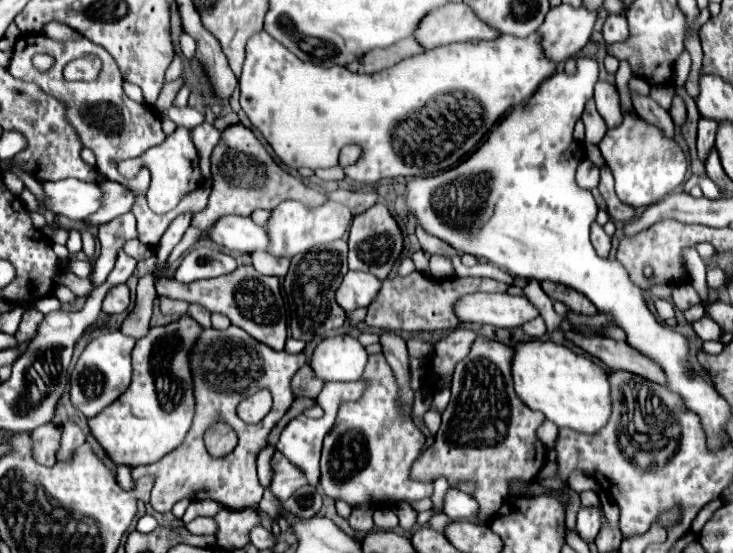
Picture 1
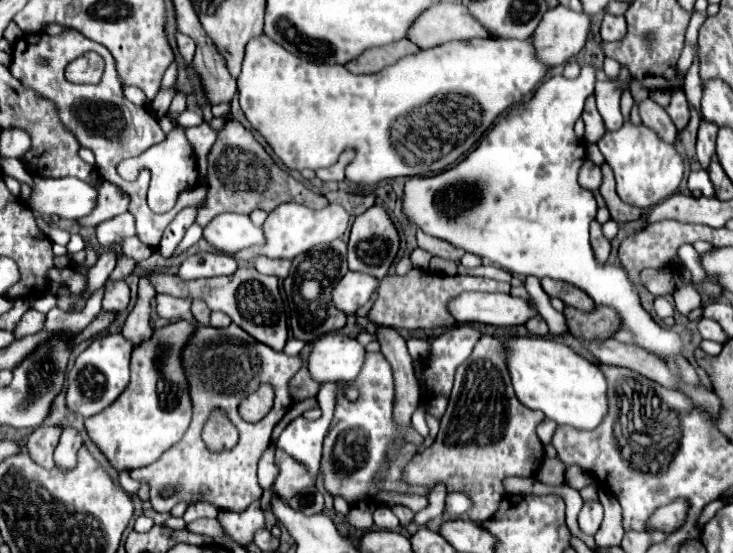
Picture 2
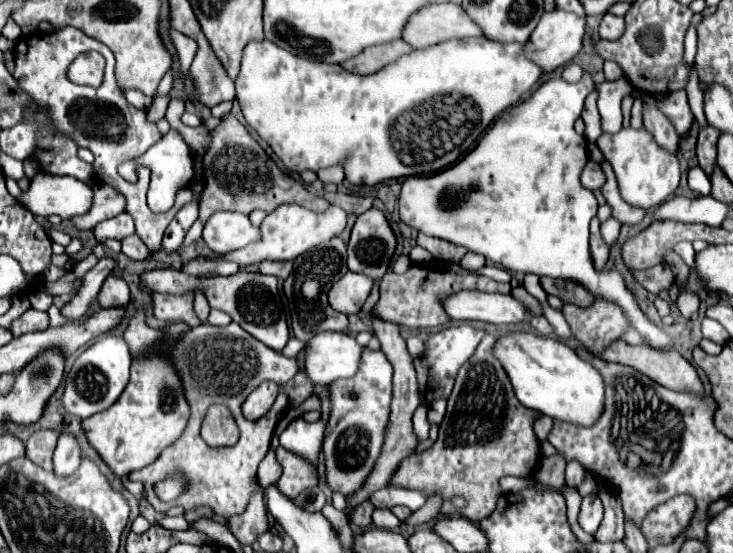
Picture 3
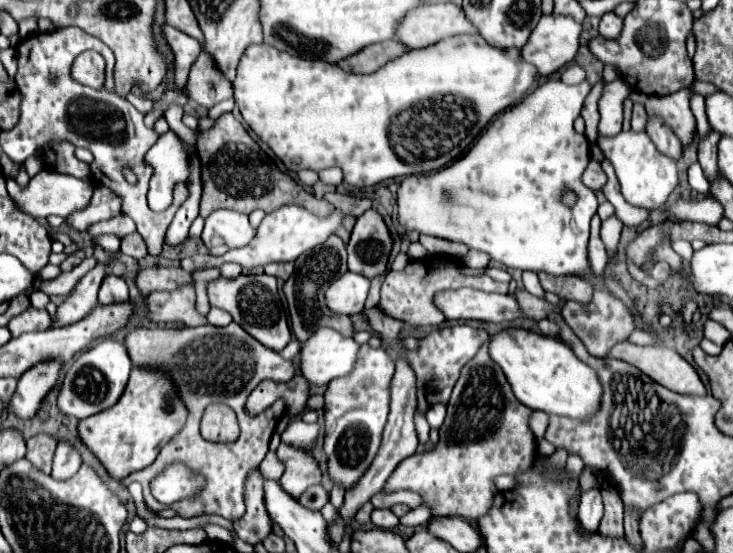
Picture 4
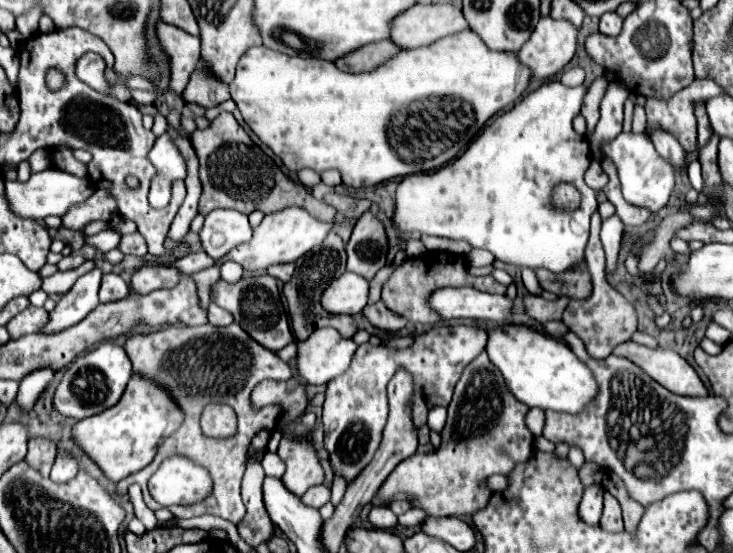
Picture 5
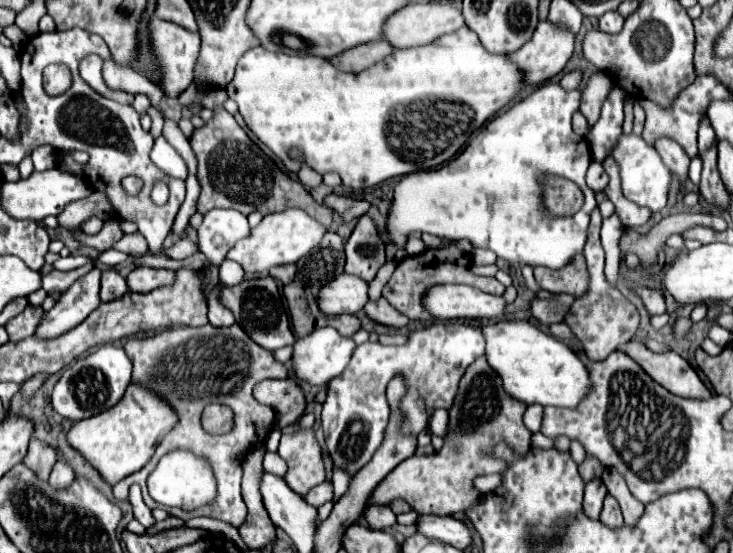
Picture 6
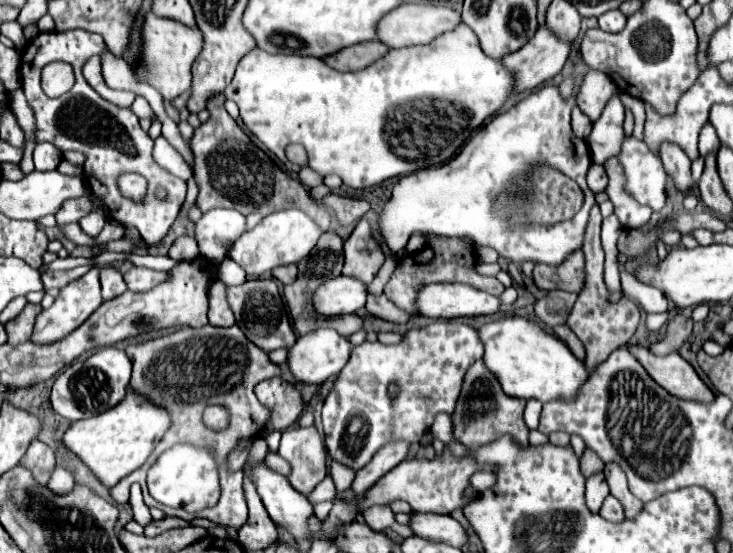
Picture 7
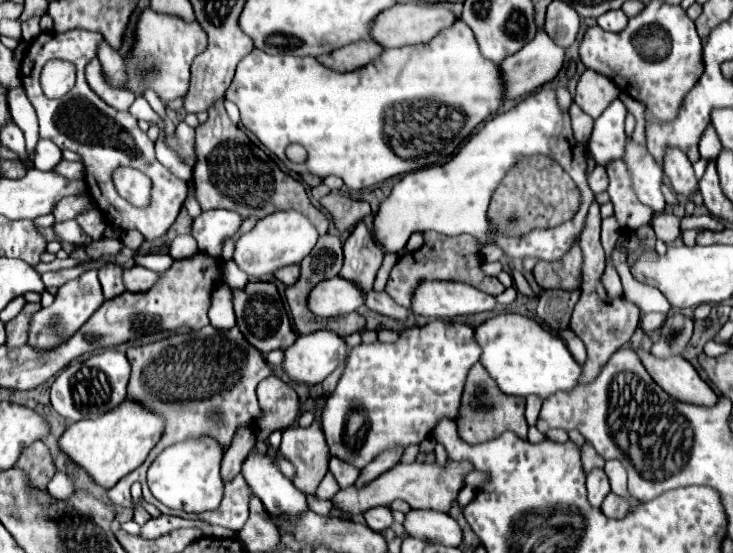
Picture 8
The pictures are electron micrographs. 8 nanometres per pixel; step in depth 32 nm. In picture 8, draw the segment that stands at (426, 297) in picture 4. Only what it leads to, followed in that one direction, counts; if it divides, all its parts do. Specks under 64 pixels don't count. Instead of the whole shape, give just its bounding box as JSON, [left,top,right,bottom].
[386,232,504,310]

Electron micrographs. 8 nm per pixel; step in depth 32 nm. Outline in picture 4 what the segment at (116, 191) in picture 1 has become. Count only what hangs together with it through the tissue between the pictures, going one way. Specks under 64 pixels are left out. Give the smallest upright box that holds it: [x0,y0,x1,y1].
[66,186,122,230]

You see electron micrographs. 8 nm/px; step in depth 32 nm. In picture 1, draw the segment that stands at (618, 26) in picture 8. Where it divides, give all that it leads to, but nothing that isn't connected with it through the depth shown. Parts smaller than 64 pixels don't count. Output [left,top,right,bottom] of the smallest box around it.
[604,14,628,44]

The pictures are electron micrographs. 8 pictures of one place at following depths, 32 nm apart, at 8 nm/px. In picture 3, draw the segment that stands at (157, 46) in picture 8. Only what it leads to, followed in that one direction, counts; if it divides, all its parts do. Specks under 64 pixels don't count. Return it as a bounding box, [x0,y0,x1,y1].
[170,30,196,74]

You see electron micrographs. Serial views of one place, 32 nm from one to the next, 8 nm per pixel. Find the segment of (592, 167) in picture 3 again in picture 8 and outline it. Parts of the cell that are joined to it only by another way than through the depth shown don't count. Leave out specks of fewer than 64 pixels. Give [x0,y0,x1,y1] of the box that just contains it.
[588,166,608,194]

